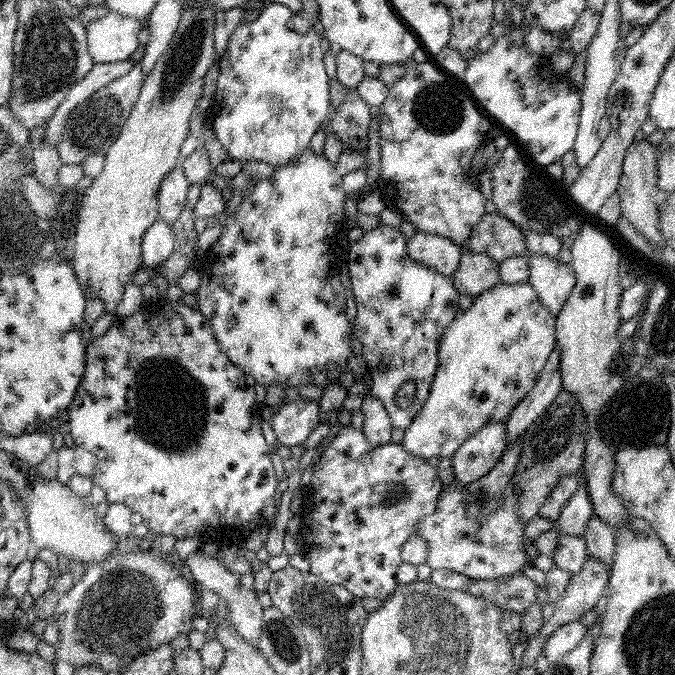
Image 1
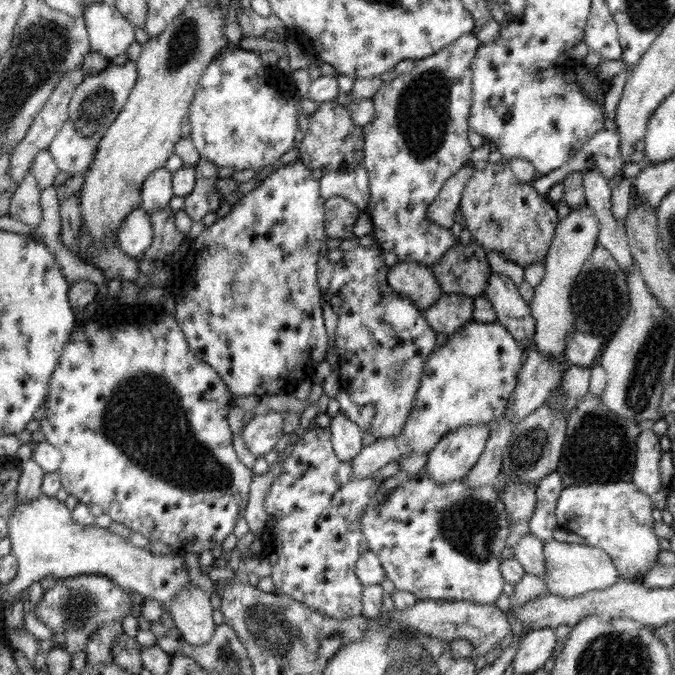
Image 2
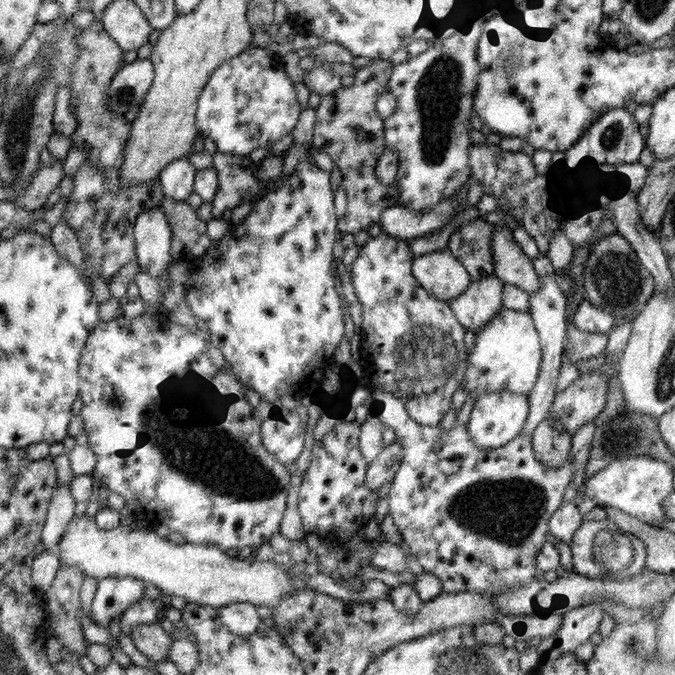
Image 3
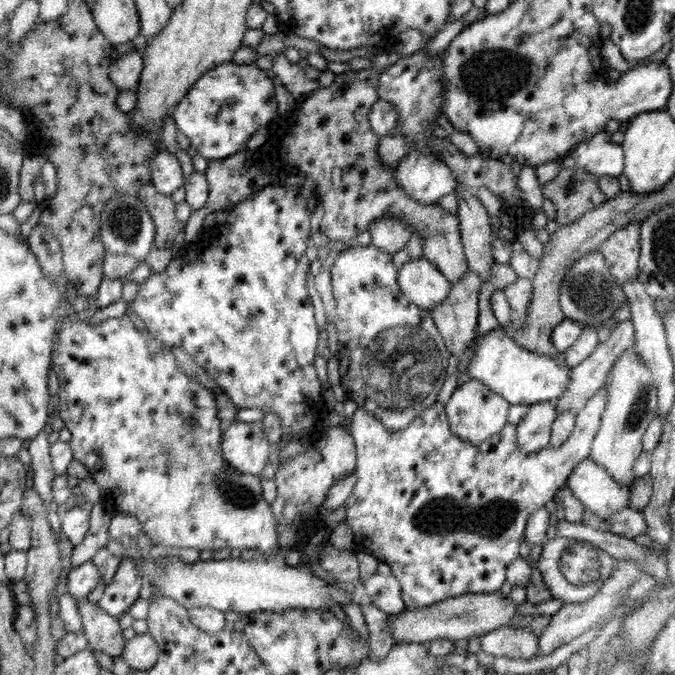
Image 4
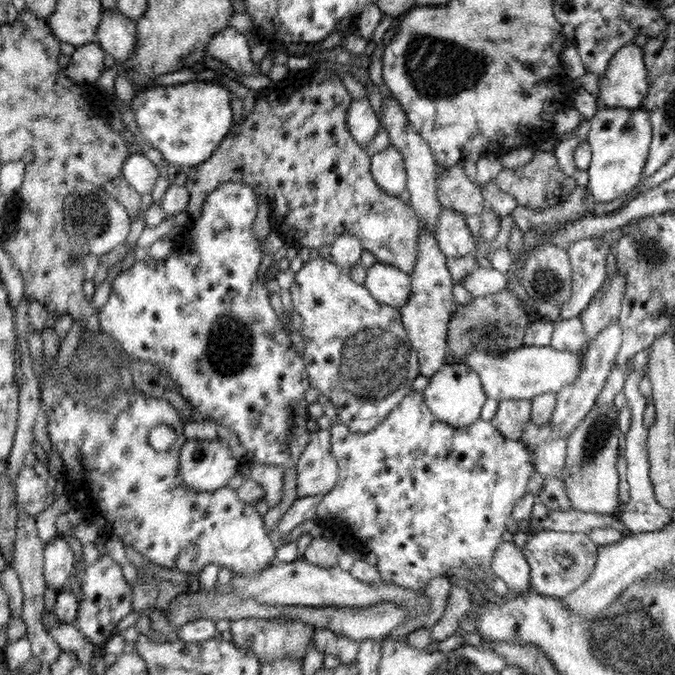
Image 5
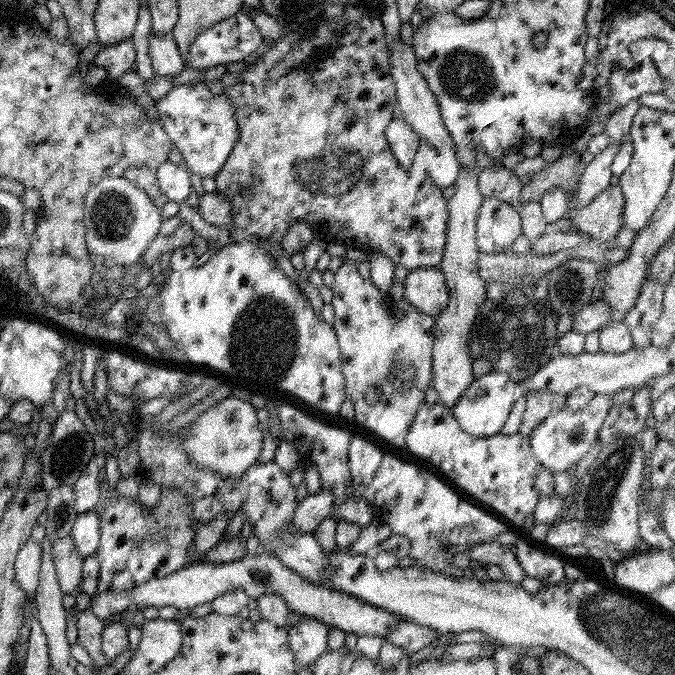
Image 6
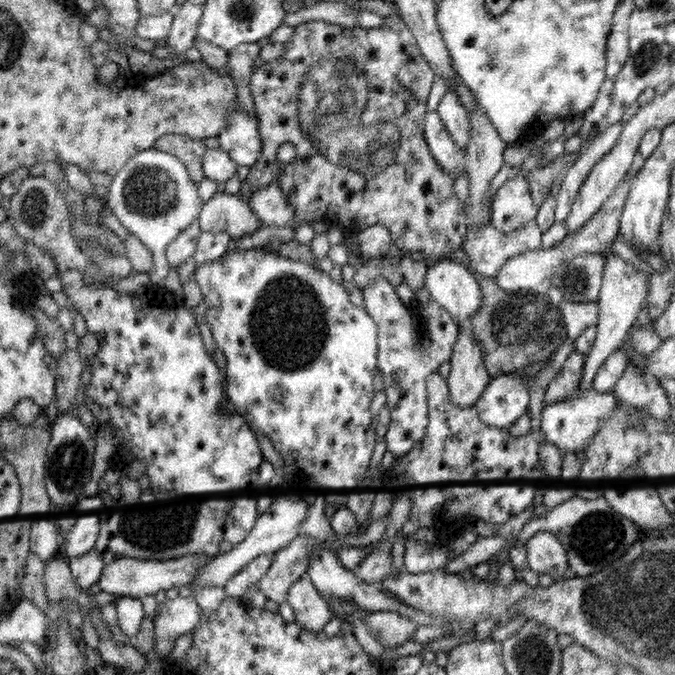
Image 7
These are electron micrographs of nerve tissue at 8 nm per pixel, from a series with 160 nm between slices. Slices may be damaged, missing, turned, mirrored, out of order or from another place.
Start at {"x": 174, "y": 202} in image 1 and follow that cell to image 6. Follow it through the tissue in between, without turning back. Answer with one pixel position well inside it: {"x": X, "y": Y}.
{"x": 174, "y": 179}

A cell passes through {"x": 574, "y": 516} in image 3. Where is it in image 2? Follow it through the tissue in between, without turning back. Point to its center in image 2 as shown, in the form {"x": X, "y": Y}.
{"x": 529, "y": 552}

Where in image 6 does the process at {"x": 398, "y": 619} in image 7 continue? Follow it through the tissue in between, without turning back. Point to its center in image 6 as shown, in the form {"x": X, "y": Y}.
{"x": 411, "y": 637}

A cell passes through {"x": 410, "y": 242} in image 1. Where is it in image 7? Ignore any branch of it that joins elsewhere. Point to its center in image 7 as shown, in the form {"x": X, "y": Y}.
{"x": 453, "y": 289}

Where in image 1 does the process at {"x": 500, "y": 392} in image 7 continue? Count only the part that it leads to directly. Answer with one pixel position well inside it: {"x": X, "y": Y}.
{"x": 480, "y": 454}

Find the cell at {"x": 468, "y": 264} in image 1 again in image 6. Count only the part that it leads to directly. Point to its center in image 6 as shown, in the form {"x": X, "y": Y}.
{"x": 453, "y": 373}

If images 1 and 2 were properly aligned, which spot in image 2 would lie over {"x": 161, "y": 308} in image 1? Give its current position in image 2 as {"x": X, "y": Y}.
{"x": 140, "y": 308}

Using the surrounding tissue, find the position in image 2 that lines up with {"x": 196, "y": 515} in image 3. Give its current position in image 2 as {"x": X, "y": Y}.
{"x": 165, "y": 516}

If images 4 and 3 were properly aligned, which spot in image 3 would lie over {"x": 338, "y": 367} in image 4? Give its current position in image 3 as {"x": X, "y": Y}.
{"x": 363, "y": 359}

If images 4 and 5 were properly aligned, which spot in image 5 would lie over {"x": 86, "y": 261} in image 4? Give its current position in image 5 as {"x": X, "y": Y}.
{"x": 54, "y": 267}

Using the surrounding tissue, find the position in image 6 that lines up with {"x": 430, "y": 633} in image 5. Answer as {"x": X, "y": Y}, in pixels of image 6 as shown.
{"x": 451, "y": 633}

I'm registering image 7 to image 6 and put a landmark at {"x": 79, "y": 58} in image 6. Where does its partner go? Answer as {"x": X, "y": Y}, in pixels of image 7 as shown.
{"x": 113, "y": 38}

